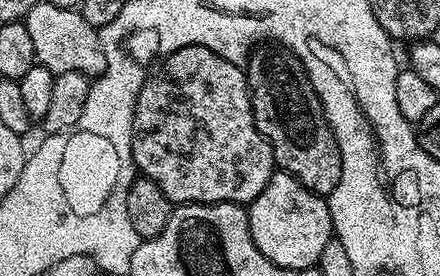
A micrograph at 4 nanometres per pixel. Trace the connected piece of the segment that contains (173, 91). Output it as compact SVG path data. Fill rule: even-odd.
M190 45L165 55L156 69L157 71L153 75L151 72L145 78L144 84L140 87L138 101L136 102L136 112L134 113L136 126L132 133L132 162L135 163L137 172L143 178L154 181L154 185L158 185L158 189L162 189L162 193L166 193L166 197L173 205L183 205L186 203L239 203L247 205L253 203L258 197L258 193L262 193L262 189L266 189L266 185L270 181L270 177L276 167L276 158L272 156L270 145L256 127L245 68L239 63L231 63L222 57L218 57L218 53L214 53L202 45Z

